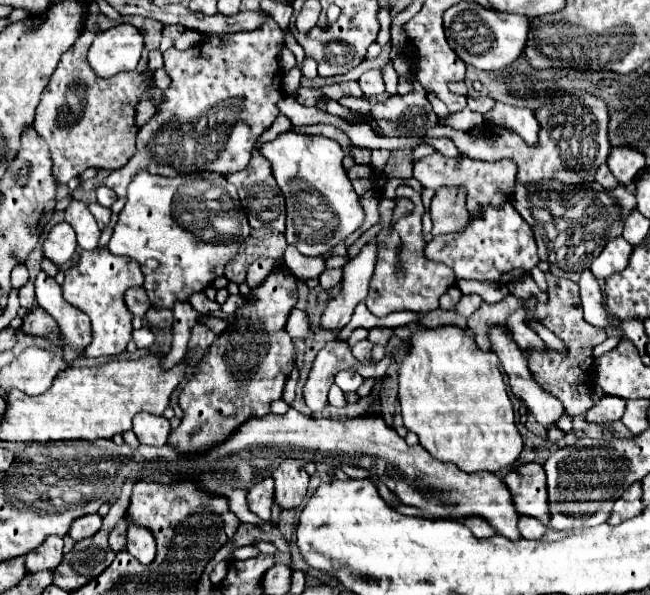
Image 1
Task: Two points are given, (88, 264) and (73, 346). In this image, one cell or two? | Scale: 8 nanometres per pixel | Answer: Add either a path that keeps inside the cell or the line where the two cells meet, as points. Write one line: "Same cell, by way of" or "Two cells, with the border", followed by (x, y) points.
Two cells, with the border (62, 285), (65, 299), (71, 305), (82, 309), (89, 316), (92, 323), (91, 342), (85, 347), (83, 352), (80, 352), (80, 356)

